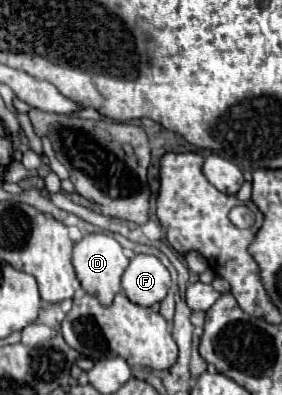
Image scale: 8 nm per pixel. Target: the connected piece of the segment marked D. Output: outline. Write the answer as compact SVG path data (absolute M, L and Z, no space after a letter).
M90 233L74 245L72 263L74 263L76 275L82 283L82 289L86 293L92 293L102 305L110 305L114 295L120 291L120 277L122 277L124 269L128 267L128 257L124 255L122 245L112 235Z

